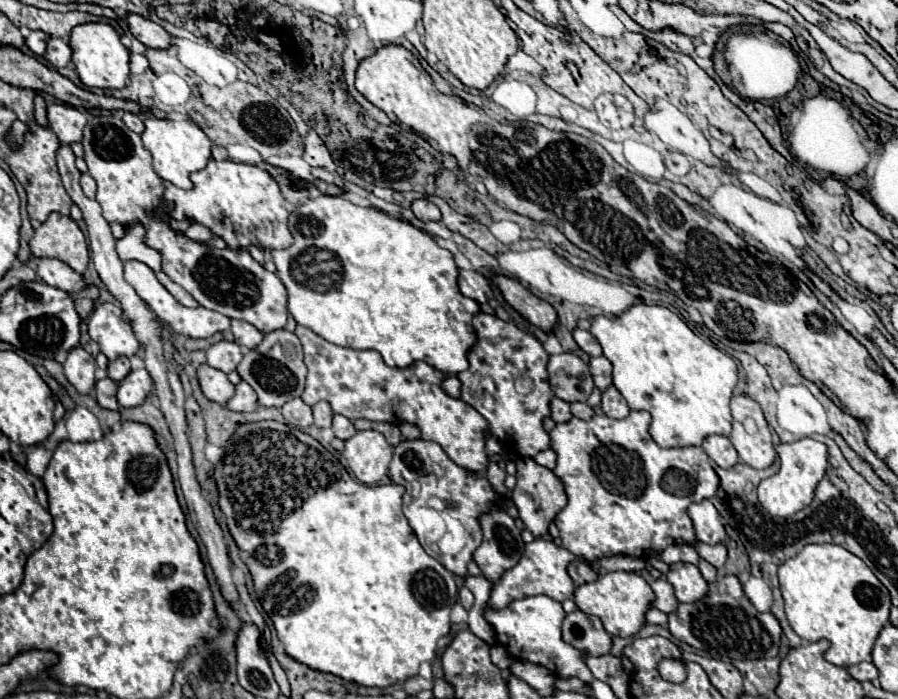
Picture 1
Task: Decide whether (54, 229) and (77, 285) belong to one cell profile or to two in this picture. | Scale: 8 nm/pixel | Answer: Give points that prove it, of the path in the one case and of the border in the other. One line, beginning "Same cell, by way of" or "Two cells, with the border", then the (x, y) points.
Two cells, with the border (31, 255), (38, 258), (57, 258), (68, 264), (74, 272), (82, 275)

